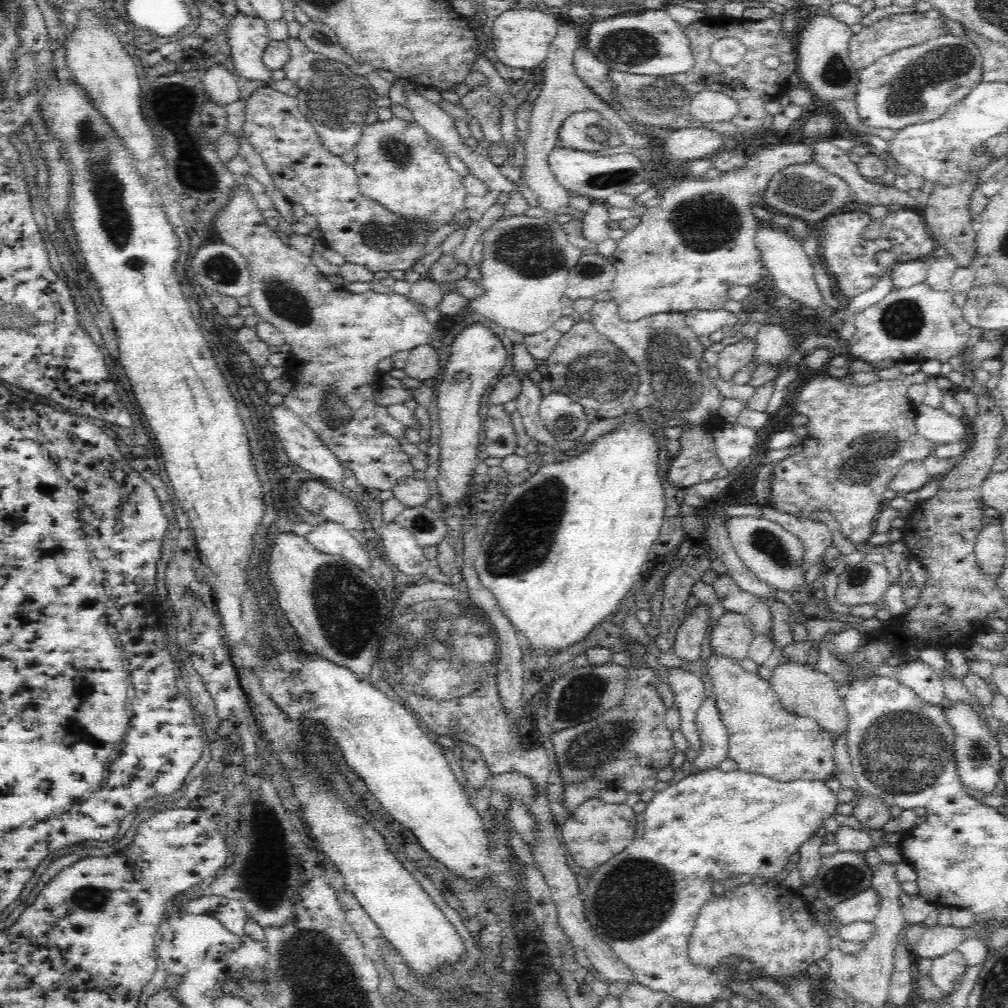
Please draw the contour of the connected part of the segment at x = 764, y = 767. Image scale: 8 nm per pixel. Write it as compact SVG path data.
M713 654L709 660L709 676L712 679L717 711L728 733L727 758L734 761L736 770L744 774L760 774L776 782L826 782L834 778L834 743L838 736L824 730L814 718L786 710L770 689L768 680L761 679L758 674L748 673L729 658L720 658Z

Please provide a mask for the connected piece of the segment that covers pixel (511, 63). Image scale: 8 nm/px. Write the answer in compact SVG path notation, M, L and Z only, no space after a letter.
M509 10L502 12L492 24L493 43L500 63L514 70L535 70L544 68L550 56L550 46L556 36L560 19L550 14L530 10Z

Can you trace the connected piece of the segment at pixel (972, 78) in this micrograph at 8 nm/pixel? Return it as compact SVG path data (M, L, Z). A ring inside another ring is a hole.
M950 34L930 40L920 46L902 48L890 56L882 57L872 67L860 73L859 94L856 98L860 119L872 128L898 131L916 122L941 118L944 112L962 101L976 86L985 81L985 63L982 53L970 37Z

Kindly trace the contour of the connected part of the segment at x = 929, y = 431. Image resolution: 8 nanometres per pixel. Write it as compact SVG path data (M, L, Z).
M922 403L915 412L915 432L936 445L962 442L966 435L959 417L952 416L944 407L930 407Z

